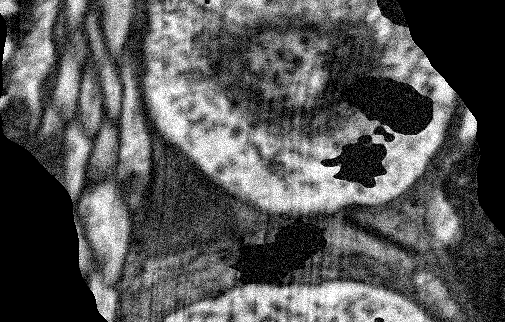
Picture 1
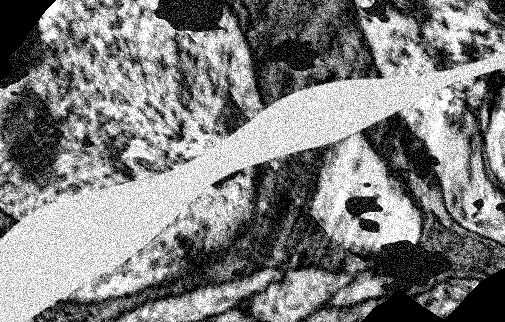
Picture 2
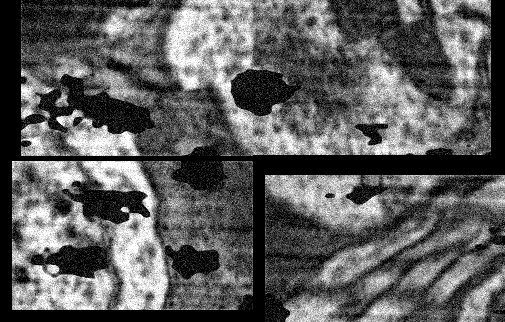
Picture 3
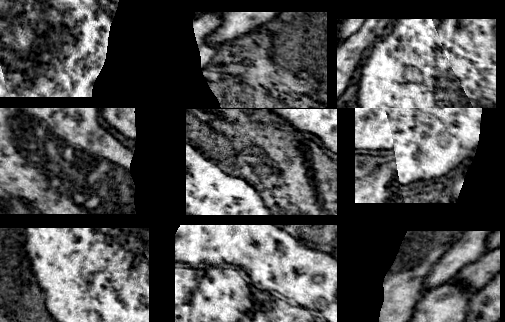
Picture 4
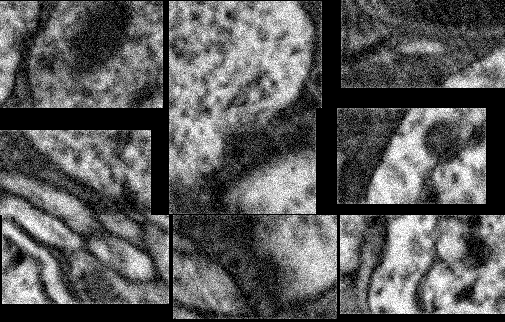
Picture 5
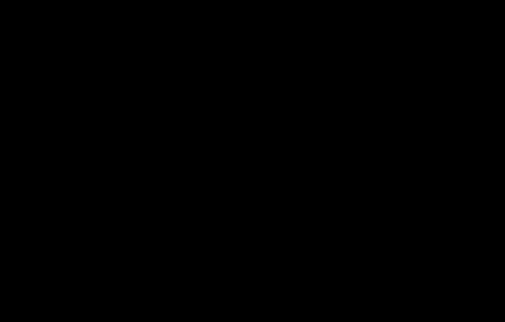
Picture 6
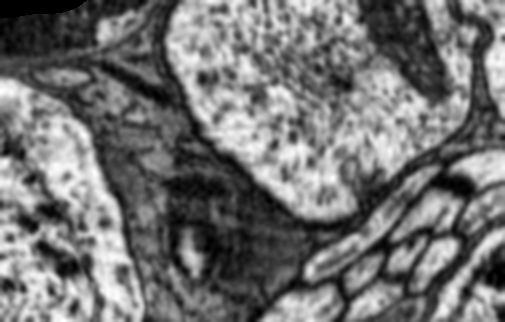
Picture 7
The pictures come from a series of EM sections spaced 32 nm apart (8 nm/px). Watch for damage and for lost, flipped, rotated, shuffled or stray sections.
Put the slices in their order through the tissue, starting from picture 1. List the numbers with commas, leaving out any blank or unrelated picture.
1, 4, 3, 7, 2, 5

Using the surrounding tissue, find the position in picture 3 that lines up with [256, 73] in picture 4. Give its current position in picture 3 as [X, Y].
[219, 281]

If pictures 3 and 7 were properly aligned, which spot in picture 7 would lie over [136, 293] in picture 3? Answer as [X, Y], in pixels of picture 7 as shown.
[116, 313]

